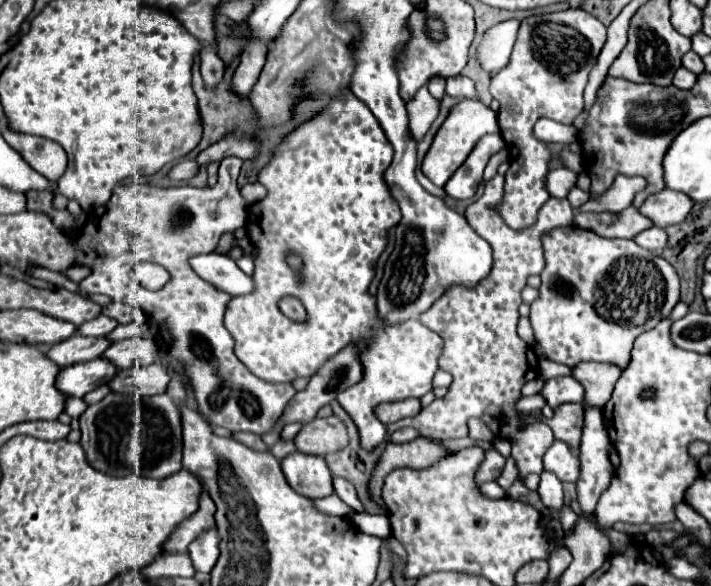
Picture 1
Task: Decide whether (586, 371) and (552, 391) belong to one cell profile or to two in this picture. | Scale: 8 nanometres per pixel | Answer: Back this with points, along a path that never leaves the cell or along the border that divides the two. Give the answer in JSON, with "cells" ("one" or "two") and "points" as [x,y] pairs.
{"cells":"two","points":[[572,375],[573,378],[577,380],[577,382],[580,382],[583,385],[584,400],[582,403]]}

